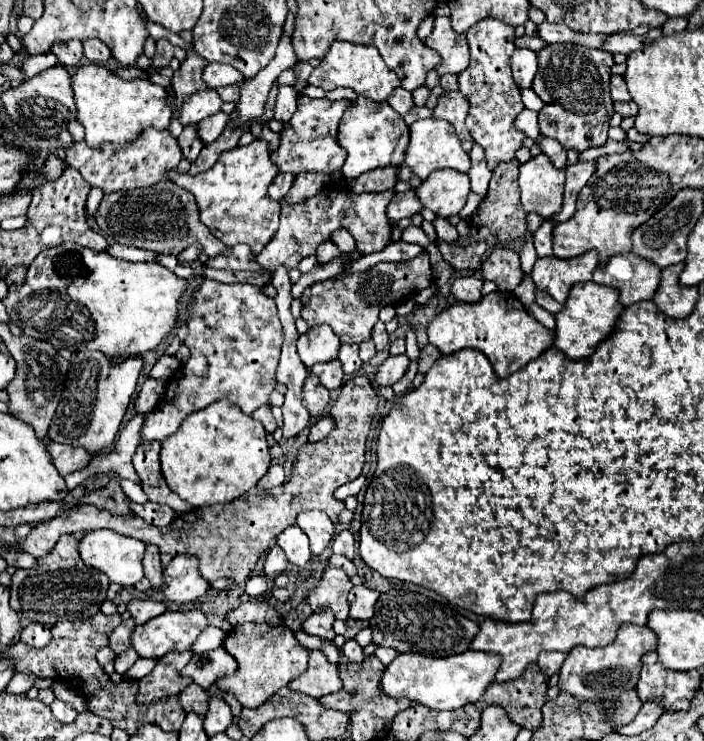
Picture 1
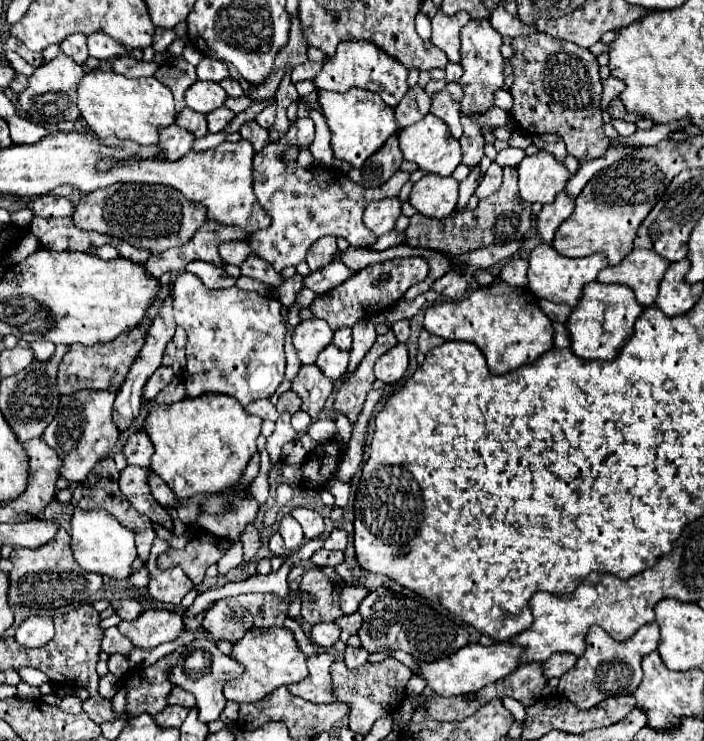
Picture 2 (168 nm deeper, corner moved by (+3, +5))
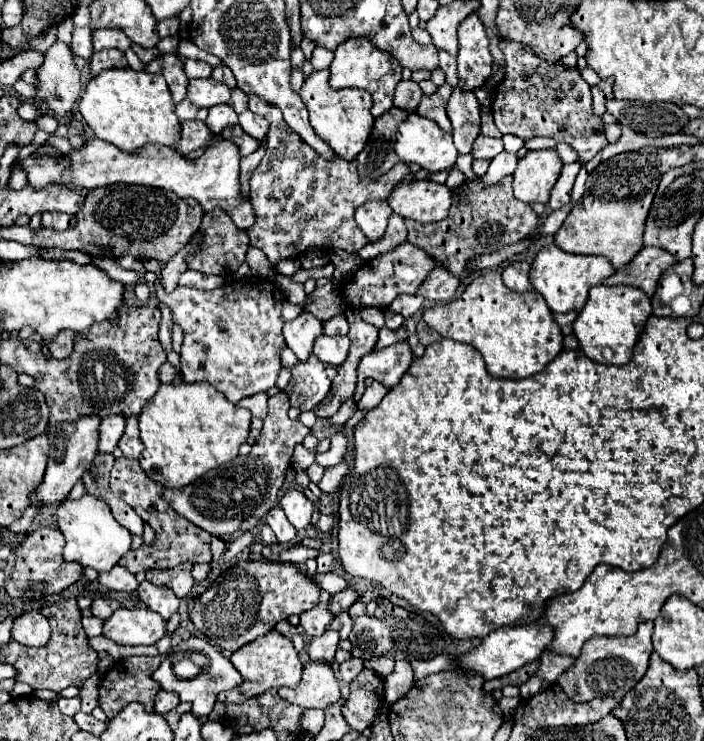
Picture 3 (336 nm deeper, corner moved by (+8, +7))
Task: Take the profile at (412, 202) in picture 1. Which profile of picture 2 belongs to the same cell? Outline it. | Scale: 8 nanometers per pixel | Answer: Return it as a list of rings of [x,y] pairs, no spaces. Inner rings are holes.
[[[398,198],[376,200],[370,206],[366,206],[364,224],[376,236],[382,236],[382,234],[388,234],[394,228],[400,214],[402,214],[402,210],[400,210],[400,200]]]

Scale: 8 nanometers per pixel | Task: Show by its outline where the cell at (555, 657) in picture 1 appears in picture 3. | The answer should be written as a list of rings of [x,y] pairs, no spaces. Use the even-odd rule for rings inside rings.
[[[545,650],[539,658],[541,666],[537,670],[537,676],[543,680],[549,680],[549,682],[555,682],[573,662],[575,662],[575,658],[571,658],[571,656],[561,656],[561,654]]]

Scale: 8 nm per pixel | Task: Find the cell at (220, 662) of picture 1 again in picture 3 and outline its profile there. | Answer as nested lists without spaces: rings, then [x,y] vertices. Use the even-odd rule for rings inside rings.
[[[201,640],[201,652],[197,652],[197,656],[203,656],[205,662],[201,664],[201,666],[203,666],[203,668],[201,668],[201,674],[197,674],[195,678],[189,678],[189,680],[179,678],[179,676],[173,672],[173,662],[171,662],[169,658],[165,658],[165,660],[161,662],[161,666],[153,672],[153,680],[159,682],[163,690],[173,690],[173,692],[177,692],[177,694],[181,696],[181,702],[191,702],[191,704],[193,704],[193,710],[191,710],[191,712],[193,712],[197,718],[201,718],[201,716],[209,716],[209,712],[213,710],[213,706],[215,706],[215,702],[217,702],[217,694],[219,694],[219,692],[229,690],[229,688],[235,688],[235,686],[241,684],[241,674],[239,674],[239,670],[237,670],[215,646],[205,644],[203,640]]]

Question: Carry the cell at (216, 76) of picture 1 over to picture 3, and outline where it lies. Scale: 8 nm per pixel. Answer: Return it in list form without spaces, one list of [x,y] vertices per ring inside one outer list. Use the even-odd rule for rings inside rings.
[[[185,60],[185,74],[189,78],[209,78],[213,68],[201,60]]]

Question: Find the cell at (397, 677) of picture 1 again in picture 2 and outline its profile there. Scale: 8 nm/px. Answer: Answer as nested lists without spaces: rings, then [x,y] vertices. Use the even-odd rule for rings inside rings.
[[[498,642],[492,646],[482,646],[482,644],[466,644],[462,650],[454,652],[448,658],[430,662],[430,664],[420,664],[420,676],[426,678],[428,686],[438,694],[438,696],[462,696],[462,694],[472,694],[482,690],[484,686],[498,682],[506,678],[510,672],[514,672],[520,666],[520,656],[524,648],[512,642]]]

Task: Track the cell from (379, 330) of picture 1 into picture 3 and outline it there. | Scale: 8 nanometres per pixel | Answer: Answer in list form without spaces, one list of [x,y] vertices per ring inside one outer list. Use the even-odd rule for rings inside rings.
[[[365,308],[365,310],[361,310],[361,318],[365,320],[365,322],[369,322],[369,324],[373,324],[375,328],[383,328],[385,326],[385,322],[383,322],[383,310],[377,310],[377,308]]]

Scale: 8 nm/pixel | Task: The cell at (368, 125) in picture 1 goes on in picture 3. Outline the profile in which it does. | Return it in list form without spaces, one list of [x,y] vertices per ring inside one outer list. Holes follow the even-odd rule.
[[[321,70],[321,72],[313,72],[305,80],[301,88],[301,100],[309,110],[313,130],[337,152],[337,156],[345,160],[353,160],[365,148],[375,122],[375,118],[371,116],[369,92],[357,88],[345,88],[333,92],[327,84],[327,70]]]

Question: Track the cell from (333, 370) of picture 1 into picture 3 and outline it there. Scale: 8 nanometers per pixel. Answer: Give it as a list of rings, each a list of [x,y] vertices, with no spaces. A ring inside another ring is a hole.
[[[323,334],[323,336],[319,336],[319,338],[315,340],[313,354],[315,354],[321,362],[339,368],[339,366],[343,364],[343,360],[345,360],[347,352],[349,352],[349,344],[351,344],[351,342],[349,342],[347,336],[335,336],[335,338],[331,338],[331,336],[325,336],[325,334]]]

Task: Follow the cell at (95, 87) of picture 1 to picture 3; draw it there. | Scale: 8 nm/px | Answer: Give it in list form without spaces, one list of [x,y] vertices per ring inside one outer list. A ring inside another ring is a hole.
[[[113,68],[91,78],[79,100],[79,112],[95,136],[129,152],[143,144],[175,146],[179,140],[179,120],[173,108],[171,92],[161,74],[135,72],[131,68]]]

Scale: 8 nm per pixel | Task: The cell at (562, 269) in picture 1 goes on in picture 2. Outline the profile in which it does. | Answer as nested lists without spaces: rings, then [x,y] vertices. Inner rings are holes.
[[[540,244],[532,250],[532,256],[530,256],[530,268],[528,268],[530,290],[538,298],[546,298],[556,304],[568,304],[570,308],[574,308],[582,298],[584,284],[594,282],[598,272],[606,266],[608,266],[608,260],[604,254],[592,254],[586,258],[566,258],[558,254],[550,244]]]

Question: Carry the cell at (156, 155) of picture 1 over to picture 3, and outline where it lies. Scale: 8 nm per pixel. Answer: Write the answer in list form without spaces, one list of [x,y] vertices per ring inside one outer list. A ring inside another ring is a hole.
[[[185,120],[181,124],[181,138],[175,146],[175,150],[179,154],[189,154],[197,148],[201,148],[209,138],[211,138],[211,132],[209,128],[205,126],[205,122],[199,122],[199,120]]]

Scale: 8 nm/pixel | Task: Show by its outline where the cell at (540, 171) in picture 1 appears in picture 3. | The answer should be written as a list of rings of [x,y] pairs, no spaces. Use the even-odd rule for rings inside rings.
[[[555,150],[527,152],[513,172],[513,192],[517,200],[547,204],[549,192],[561,174],[563,162]]]

